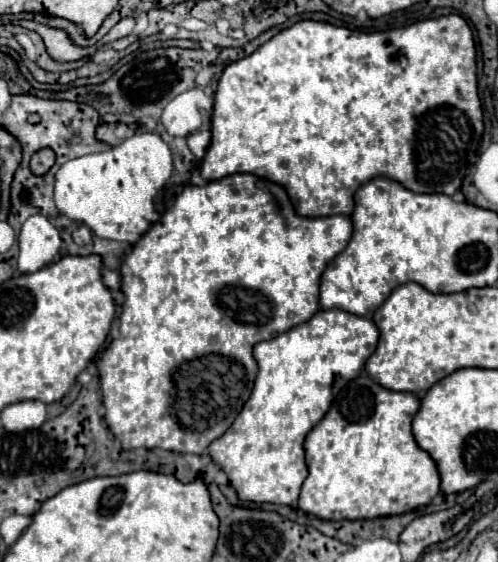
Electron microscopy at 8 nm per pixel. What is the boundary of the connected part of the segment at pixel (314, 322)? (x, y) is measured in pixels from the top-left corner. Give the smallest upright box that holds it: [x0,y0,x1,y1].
[209,309,379,505]

